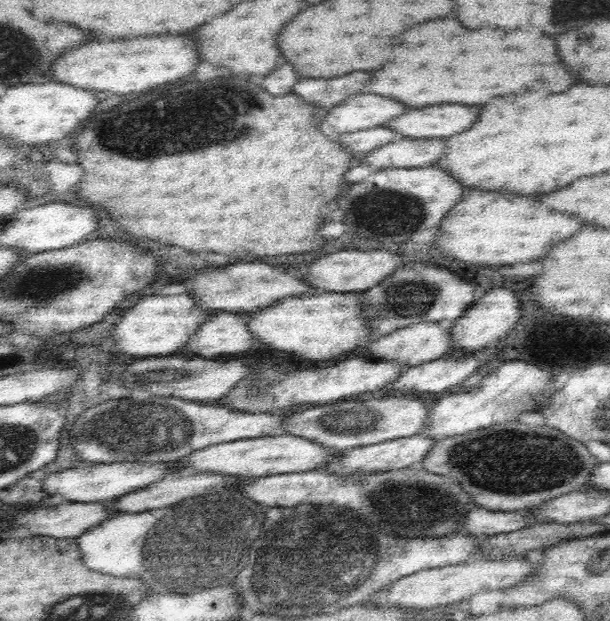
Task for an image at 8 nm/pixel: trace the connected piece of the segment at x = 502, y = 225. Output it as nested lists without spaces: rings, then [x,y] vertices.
[[[468,188],[464,190],[462,200],[454,205],[447,216],[441,220],[438,228],[441,236],[434,245],[439,246],[444,254],[453,256],[461,262],[467,262],[467,264],[489,264],[489,266],[521,264],[521,262],[533,262],[533,260],[543,258],[543,254],[547,254],[547,250],[557,246],[559,242],[575,236],[585,226],[585,221],[579,217],[549,212],[549,208],[543,206],[535,195],[512,194],[505,190]]]

